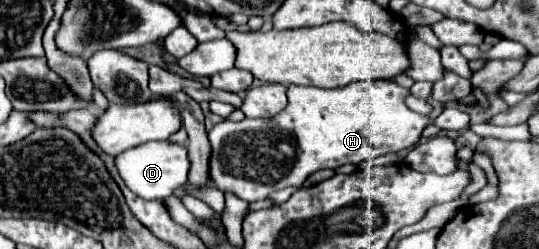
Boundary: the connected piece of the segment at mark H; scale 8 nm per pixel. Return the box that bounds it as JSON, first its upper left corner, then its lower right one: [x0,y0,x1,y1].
[210,80,470,202]

